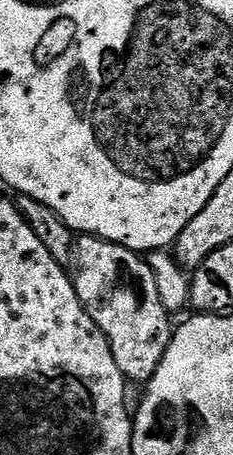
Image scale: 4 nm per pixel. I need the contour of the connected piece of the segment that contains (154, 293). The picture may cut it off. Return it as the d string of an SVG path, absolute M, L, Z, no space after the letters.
M81 236L76 239L76 266L77 274L72 275L73 287L77 290L77 295L87 316L91 316L91 320L95 320L95 324L109 342L111 352L115 356L115 364L119 364L119 372L130 383L148 384L155 376L155 372L167 352L175 329L174 323L169 323L170 311L165 310L159 300L155 272L151 272L148 261L138 251L128 250L126 246L120 246L96 236Z

